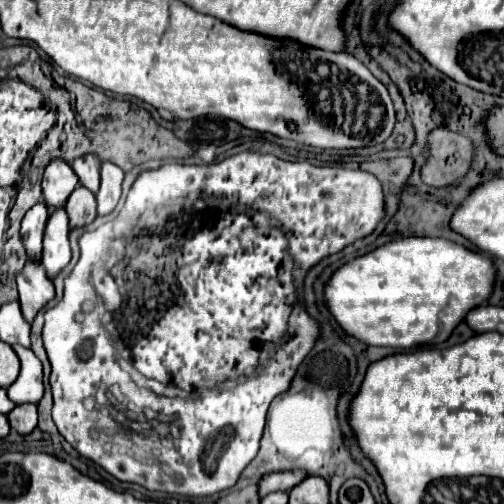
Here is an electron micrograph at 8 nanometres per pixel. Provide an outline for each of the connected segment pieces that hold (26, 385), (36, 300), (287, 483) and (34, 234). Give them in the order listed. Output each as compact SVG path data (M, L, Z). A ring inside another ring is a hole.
M14 346L14 350L16 350L20 362L22 362L22 370L20 370L20 376L16 378L16 382L8 388L8 396L16 404L24 404L24 402L38 404L42 400L42 396L44 396L42 364L34 356L32 350L20 348L20 346Z
M26 264L18 274L20 308L26 322L32 322L36 314L54 298L54 284L48 280L40 264Z
M288 470L288 472L270 472L266 476L262 476L260 484L258 484L258 496L264 498L272 492L288 492L292 490L296 484L300 484L306 478L306 472L302 470Z
M42 202L32 206L26 212L24 220L22 220L20 238L22 238L22 244L26 248L26 256L28 256L30 262L40 262L40 256L42 256L42 236L44 236L46 220L48 220L48 208L44 208Z

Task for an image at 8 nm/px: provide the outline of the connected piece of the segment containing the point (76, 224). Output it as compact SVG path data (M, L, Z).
M78 186L64 204L64 210L70 220L70 230L86 226L96 218L96 198L84 186Z

